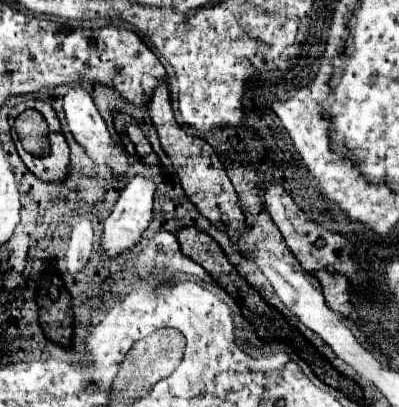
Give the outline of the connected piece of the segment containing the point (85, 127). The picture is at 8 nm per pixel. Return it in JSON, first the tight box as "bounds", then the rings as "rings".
{"bounds":[62,85,128,175],"rings":[[[72,85],[68,89],[68,93],[62,97],[62,103],[64,103],[64,113],[66,113],[66,121],[68,121],[68,127],[74,135],[74,139],[86,149],[86,153],[100,165],[108,165],[112,169],[112,173],[118,173],[118,175],[124,175],[126,169],[128,169],[128,163],[126,163],[126,153],[122,149],[118,149],[106,129],[106,123],[104,119],[100,117],[96,105],[94,105],[94,99],[90,97],[90,93],[86,89],[82,89],[80,85]]]}

